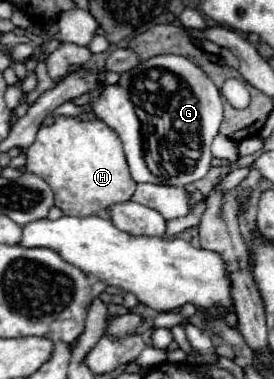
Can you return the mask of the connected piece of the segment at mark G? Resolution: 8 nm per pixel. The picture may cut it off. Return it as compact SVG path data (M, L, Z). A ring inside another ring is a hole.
M173 54L153 56L153 58L149 58L149 60L141 62L141 64L137 64L137 68L133 68L133 70L129 70L129 72L123 72L123 74L119 76L119 82L117 82L117 84L103 86L103 90L101 90L101 94L99 94L99 98L97 98L95 102L85 104L85 106L79 106L79 104L63 104L63 106L59 106L59 110L55 110L55 114L51 114L51 118L47 118L47 122L43 122L43 124L51 124L53 118L59 116L59 114L77 116L79 112L93 112L97 118L101 118L103 122L107 122L107 124L119 134L119 138L121 138L121 142L123 142L123 148L125 148L127 164L129 164L129 168L131 168L131 176L133 176L135 182L167 184L167 186L179 186L179 188L201 180L201 178L209 172L209 168L211 168L211 158L213 158L213 156L211 156L211 140L215 138L215 134L219 132L219 124L223 122L223 102L221 102L221 94L219 94L217 86L215 86L215 84L207 78L207 74L205 74L199 66L195 66L191 60L187 60L187 58L183 58L183 56L173 56Z

